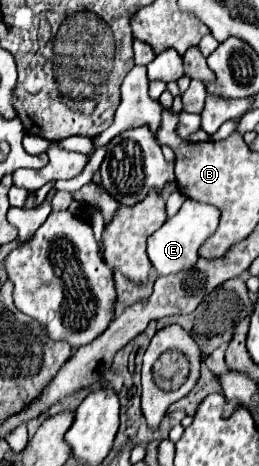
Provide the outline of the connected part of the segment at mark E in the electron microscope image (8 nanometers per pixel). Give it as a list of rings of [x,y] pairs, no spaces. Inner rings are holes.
[[[186,198],[182,208],[148,238],[148,256],[150,256],[150,262],[156,268],[156,272],[160,276],[168,276],[172,272],[190,270],[196,264],[196,260],[200,258],[200,254],[198,254],[200,246],[216,232],[218,220],[220,220],[220,210],[216,206]]]

